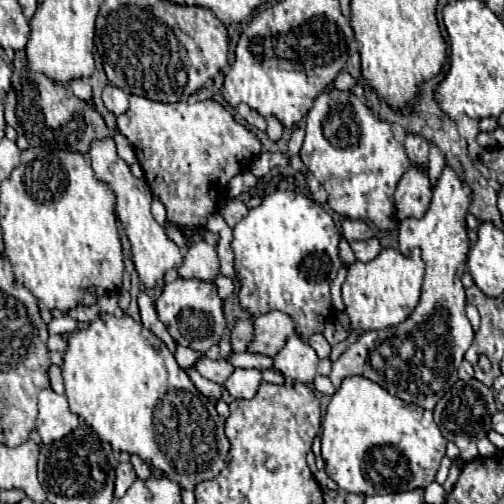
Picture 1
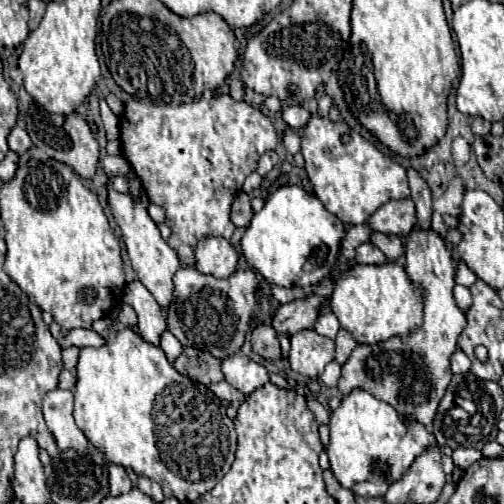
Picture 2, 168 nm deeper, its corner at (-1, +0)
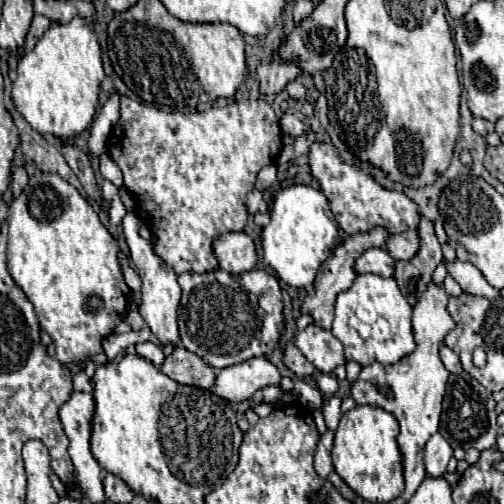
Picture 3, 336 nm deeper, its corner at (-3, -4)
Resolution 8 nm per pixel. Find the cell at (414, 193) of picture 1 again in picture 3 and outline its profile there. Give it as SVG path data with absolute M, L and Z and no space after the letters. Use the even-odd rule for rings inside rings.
M374 226L372 230L366 230L366 232L358 232L358 234L352 234L348 236L332 254L330 258L320 266L318 274L316 274L316 280L314 280L314 290L310 294L304 296L302 300L302 314L308 314L314 318L314 324L316 326L322 326L324 330L330 330L330 324L332 324L332 318L334 318L334 302L336 302L336 296L344 290L348 290L356 278L356 270L354 270L354 262L356 258L366 252L368 248L380 248L384 246L386 238L390 234L386 232L386 228L382 226Z

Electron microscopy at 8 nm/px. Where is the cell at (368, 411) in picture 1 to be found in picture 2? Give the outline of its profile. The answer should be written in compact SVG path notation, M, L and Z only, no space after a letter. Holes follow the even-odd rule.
M352 390L350 396L342 398L340 408L336 408L330 416L330 446L328 446L328 458L330 458L330 468L336 476L336 480L352 490L358 496L372 496L372 498L382 498L390 484L402 478L404 470L428 448L428 442L434 442L434 436L420 426L418 422L408 422L392 406L386 402L376 400L372 394L364 390Z

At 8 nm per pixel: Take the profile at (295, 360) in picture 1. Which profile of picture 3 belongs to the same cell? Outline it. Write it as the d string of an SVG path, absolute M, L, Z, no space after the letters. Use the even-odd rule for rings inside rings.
M314 324L306 326L306 330L298 332L294 344L302 352L302 356L316 366L316 370L330 374L336 366L346 362L342 342L328 330L322 330Z

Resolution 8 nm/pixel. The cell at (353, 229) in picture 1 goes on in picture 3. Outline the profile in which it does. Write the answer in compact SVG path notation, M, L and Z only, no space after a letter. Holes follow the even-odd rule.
M410 230L390 236L386 242L386 250L394 260L410 260L418 250L418 232Z

